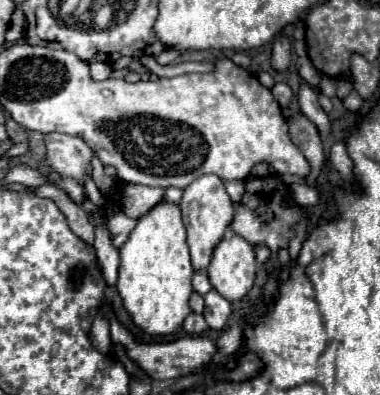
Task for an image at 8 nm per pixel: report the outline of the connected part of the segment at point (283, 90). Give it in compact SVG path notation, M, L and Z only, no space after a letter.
M275 82L275 86L271 88L271 92L273 92L275 100L277 100L283 108L285 108L285 106L289 106L289 100L291 100L293 92L291 92L291 88L289 88L285 82Z

